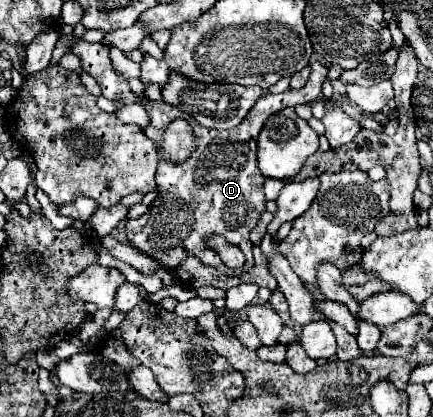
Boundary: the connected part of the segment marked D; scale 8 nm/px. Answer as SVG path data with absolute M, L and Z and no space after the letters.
M316 61L316 63L310 65L310 69L312 69L310 71L310 79L308 79L308 83L300 91L288 89L288 91L278 93L278 95L262 95L262 99L258 99L258 103L252 107L252 111L244 119L244 123L240 123L240 127L236 127L236 129L230 129L230 131L208 129L208 127L202 127L200 123L196 123L192 117L188 117L184 113L178 113L186 121L190 121L190 125L192 125L192 131L194 131L194 137L196 137L196 151L184 161L184 165L173 165L167 161L160 160L155 176L156 187L160 189L160 195L150 205L150 213L146 213L146 215L142 215L138 219L126 221L128 241L134 247L150 253L154 259L158 259L160 263L164 263L168 267L178 267L184 261L186 255L198 255L200 253L198 257L206 265L212 265L212 267L228 273L228 267L220 261L220 257L216 255L216 251L210 249L204 243L204 237L222 235L230 245L236 245L236 247L242 249L242 253L246 255L246 263L244 263L242 271L248 271L254 265L252 243L250 243L250 237L248 235L256 227L260 215L266 211L266 197L264 197L264 191L262 191L264 175L256 167L258 165L256 163L256 139L258 139L258 133L260 133L264 121L274 111L280 111L284 107L296 107L296 105L304 105L304 103L314 103L320 97L322 83L326 81L326 75L328 75L328 67Z

